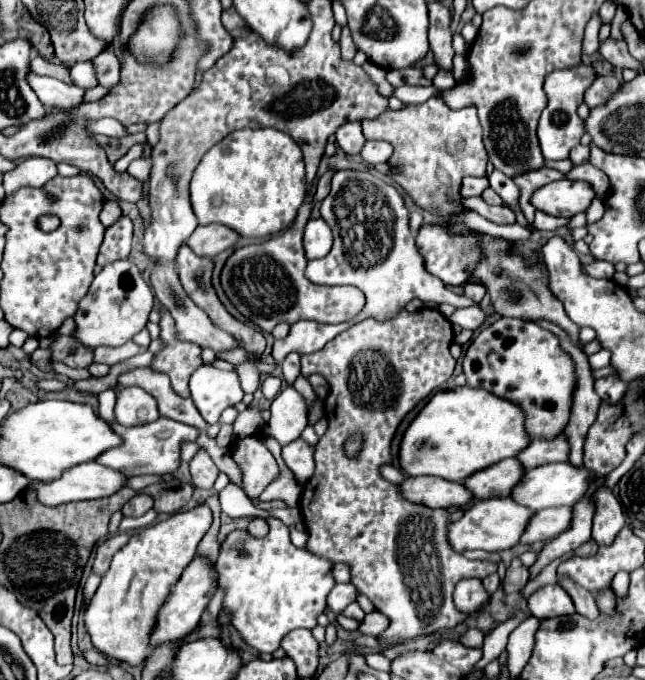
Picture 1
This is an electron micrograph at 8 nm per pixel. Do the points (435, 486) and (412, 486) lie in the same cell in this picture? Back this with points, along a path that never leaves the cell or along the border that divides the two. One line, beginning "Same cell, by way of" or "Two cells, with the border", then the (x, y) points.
Same cell, by way of (424, 487)

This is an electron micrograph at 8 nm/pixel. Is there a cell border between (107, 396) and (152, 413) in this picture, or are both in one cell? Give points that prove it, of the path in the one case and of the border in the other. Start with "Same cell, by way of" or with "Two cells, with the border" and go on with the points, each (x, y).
Two cells, with the border (116, 422), (114, 410), (117, 395)

